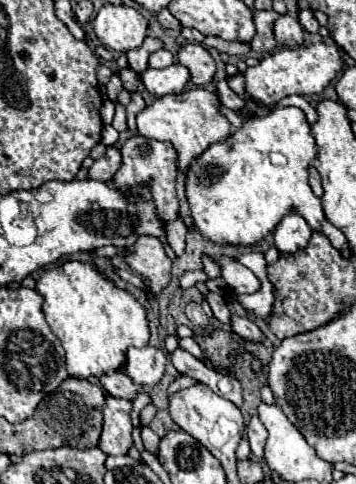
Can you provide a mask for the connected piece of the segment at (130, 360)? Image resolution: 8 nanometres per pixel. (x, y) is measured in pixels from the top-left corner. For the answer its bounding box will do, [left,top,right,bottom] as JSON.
[125,346,167,386]

